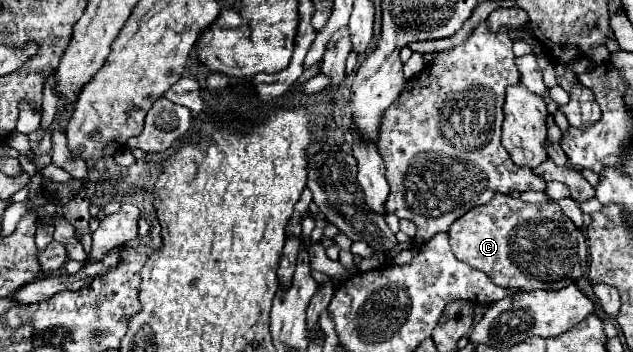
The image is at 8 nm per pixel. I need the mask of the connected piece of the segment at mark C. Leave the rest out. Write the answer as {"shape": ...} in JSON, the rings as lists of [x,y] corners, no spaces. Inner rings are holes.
{"shape":[[[495,195],[489,203],[467,211],[451,225],[447,231],[451,249],[459,261],[483,271],[501,287],[519,287],[521,291],[563,289],[587,271],[587,243],[583,231],[563,213],[549,215],[549,211],[561,211],[557,205],[545,209],[547,211],[541,213],[541,207],[527,205],[520,198]],[[529,215],[545,219],[533,221],[527,219]]]}

